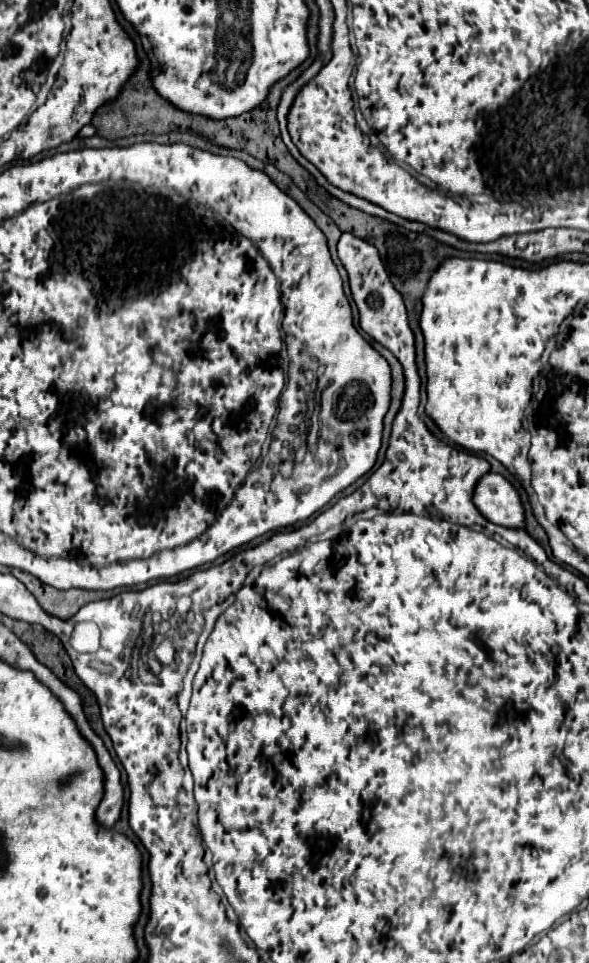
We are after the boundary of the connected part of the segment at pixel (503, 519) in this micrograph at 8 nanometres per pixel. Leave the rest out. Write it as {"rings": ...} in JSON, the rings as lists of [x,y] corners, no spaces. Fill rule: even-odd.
{"rings":[[[484,475],[474,491],[474,505],[492,523],[502,527],[524,529],[526,517],[518,489],[502,475]]]}

